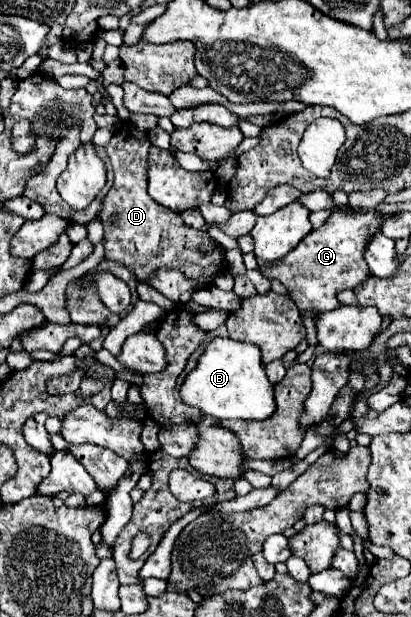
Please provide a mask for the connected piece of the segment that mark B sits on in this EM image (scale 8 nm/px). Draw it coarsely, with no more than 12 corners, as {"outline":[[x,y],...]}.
{"outline":[[216,337],[180,385],[218,419],[276,411],[256,345]]}

